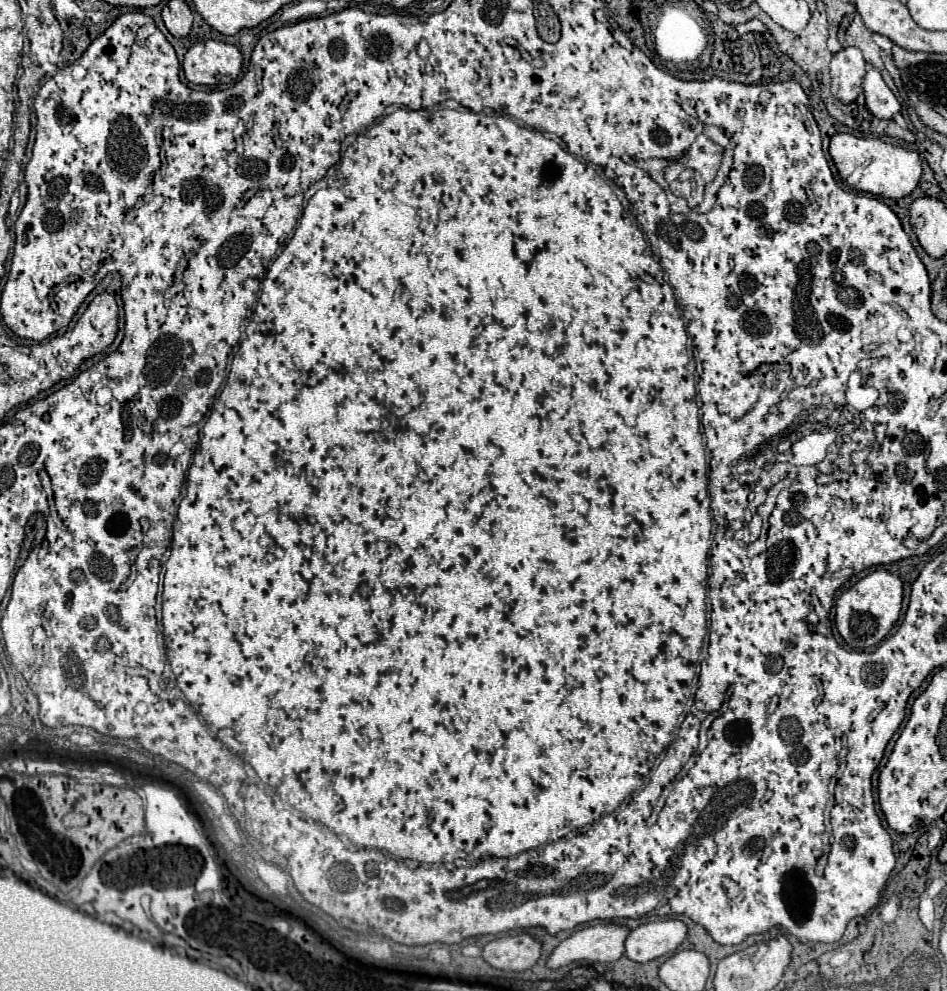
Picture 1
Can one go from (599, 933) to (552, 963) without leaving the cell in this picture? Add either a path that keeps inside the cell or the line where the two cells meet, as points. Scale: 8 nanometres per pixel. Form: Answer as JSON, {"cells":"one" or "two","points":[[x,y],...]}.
{"cells":"one","points":[[575,951]]}

